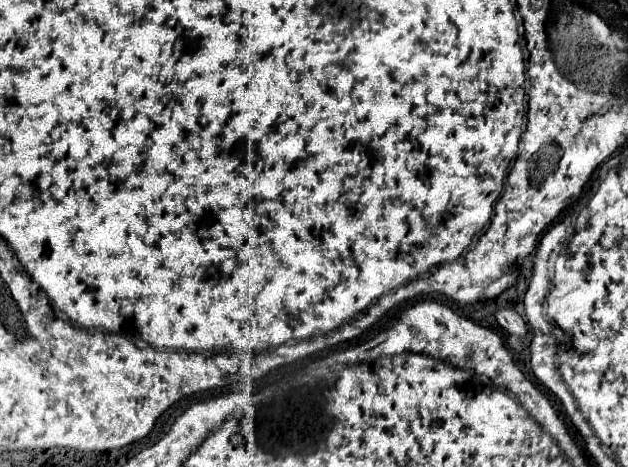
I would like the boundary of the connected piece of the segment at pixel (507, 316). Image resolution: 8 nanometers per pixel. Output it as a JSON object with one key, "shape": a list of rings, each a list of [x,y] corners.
{"shape":[[[501,309],[497,315],[497,323],[511,335],[517,335],[517,337],[525,337],[527,335],[527,325],[525,321],[521,319],[519,313],[515,313],[513,309]]]}

